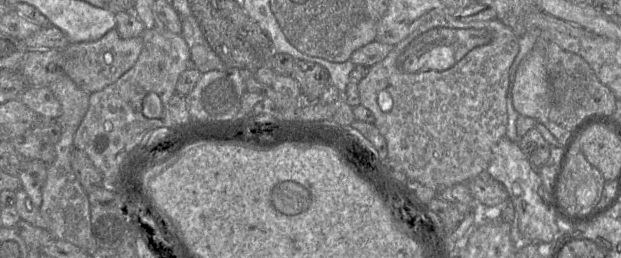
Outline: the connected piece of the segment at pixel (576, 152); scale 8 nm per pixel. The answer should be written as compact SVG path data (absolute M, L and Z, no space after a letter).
M580 138L573 144L556 186L556 203L568 217L585 215L601 200L605 179L585 158Z

